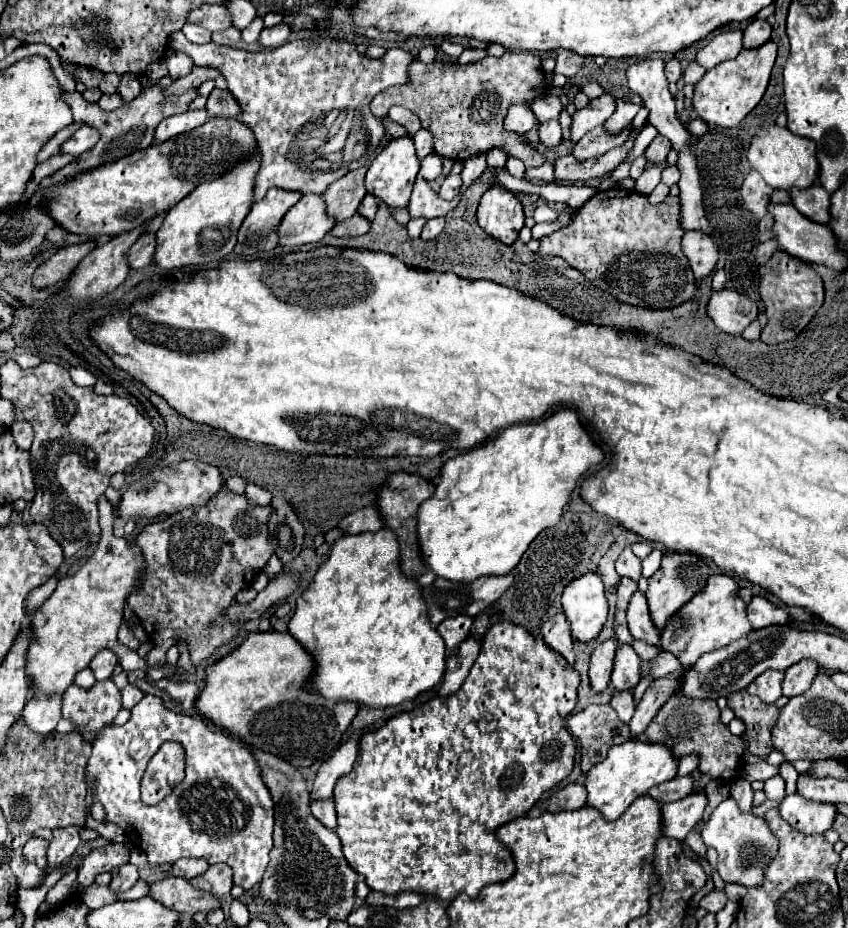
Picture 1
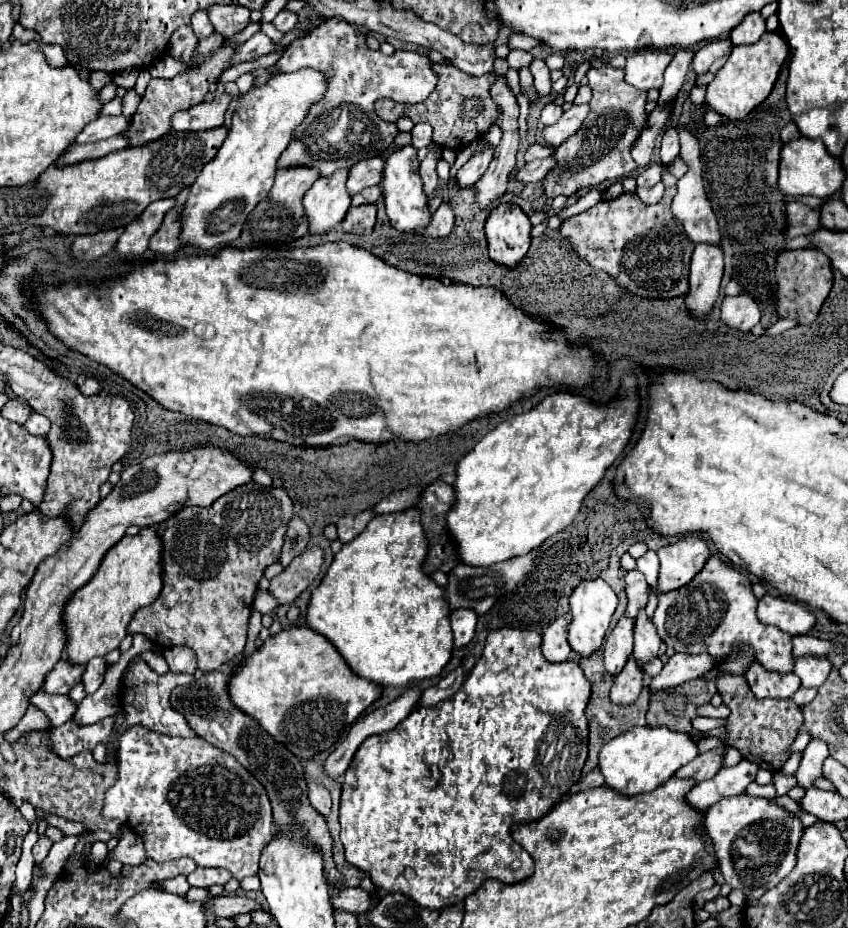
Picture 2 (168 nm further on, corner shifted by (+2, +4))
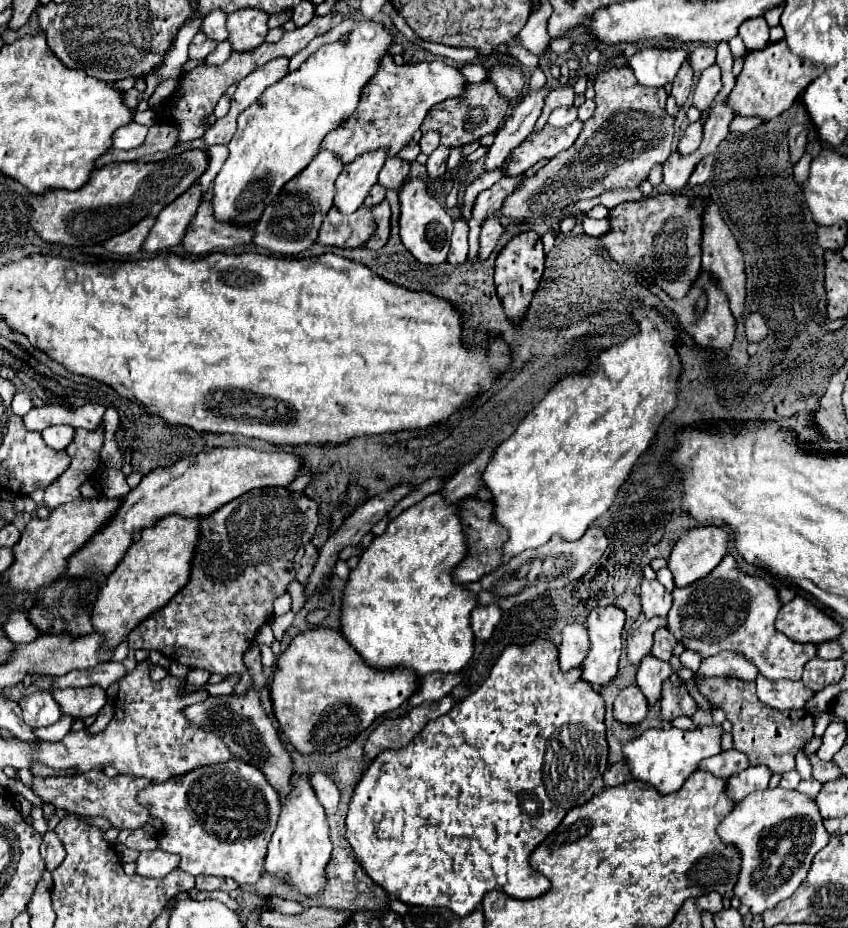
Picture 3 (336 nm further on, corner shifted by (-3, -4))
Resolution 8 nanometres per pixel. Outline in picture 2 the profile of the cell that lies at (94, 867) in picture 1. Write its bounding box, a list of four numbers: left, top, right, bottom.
[108,831,148,865]

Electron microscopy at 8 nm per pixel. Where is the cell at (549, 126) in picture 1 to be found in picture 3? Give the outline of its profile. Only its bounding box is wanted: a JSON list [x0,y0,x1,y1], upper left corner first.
[549,107,577,127]

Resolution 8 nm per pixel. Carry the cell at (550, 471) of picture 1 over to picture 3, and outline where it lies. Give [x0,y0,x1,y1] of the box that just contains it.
[481,309,681,559]

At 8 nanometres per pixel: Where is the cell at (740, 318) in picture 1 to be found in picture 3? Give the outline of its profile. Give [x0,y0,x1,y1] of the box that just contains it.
[743,313,767,341]

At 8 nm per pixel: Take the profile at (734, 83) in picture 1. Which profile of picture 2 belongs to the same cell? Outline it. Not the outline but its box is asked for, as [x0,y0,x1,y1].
[706,33,788,119]

